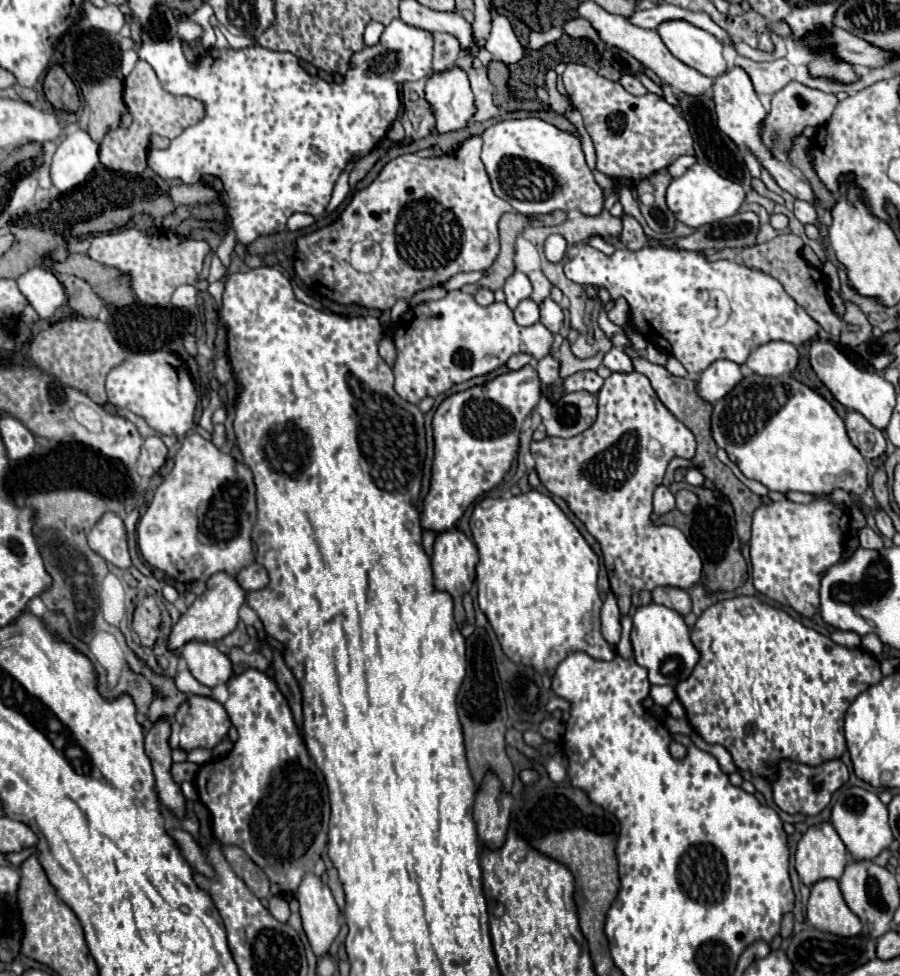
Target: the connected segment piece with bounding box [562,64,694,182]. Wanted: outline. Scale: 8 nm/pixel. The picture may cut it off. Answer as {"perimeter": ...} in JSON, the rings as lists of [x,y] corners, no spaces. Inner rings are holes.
{"perimeter":[[[568,64],[562,74],[570,104],[582,114],[586,132],[596,148],[596,168],[610,178],[644,180],[668,168],[682,154],[694,154],[694,140],[686,120],[656,94],[632,96],[618,82],[610,82],[584,64]]]}

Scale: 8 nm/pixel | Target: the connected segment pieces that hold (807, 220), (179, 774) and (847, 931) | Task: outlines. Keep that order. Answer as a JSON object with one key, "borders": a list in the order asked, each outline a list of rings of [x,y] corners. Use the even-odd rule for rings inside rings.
{"borders":[[[[796,200],[794,202],[794,216],[802,222],[802,224],[818,224],[818,214],[816,208],[804,200]]],[[[182,762],[182,764],[172,766],[172,778],[176,778],[176,784],[192,780],[196,776],[196,772],[198,772],[198,766],[190,764],[190,762]]],[[[820,880],[810,890],[808,900],[808,922],[824,932],[854,938],[862,934],[862,922],[846,906],[836,880]]]]}

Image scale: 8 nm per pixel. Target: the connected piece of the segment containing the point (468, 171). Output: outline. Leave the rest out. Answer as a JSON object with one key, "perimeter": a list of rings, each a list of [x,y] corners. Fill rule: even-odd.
{"perimeter":[[[472,136],[456,152],[442,158],[420,158],[404,154],[390,160],[378,178],[364,190],[358,190],[336,222],[298,238],[294,270],[300,280],[318,294],[338,304],[358,304],[374,310],[388,310],[400,298],[412,298],[416,292],[440,286],[458,272],[484,272],[498,256],[498,220],[512,206],[492,192],[488,174],[480,160],[482,138]],[[372,238],[382,246],[382,260],[370,274],[362,274],[350,264],[350,248],[358,240]]]}

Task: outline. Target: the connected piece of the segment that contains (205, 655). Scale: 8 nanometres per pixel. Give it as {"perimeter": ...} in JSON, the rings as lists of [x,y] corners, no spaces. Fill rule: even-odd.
{"perimeter":[[[196,640],[188,642],[182,648],[182,658],[188,662],[192,676],[208,688],[226,684],[232,676],[230,658],[222,654],[214,644],[196,642]]]}

